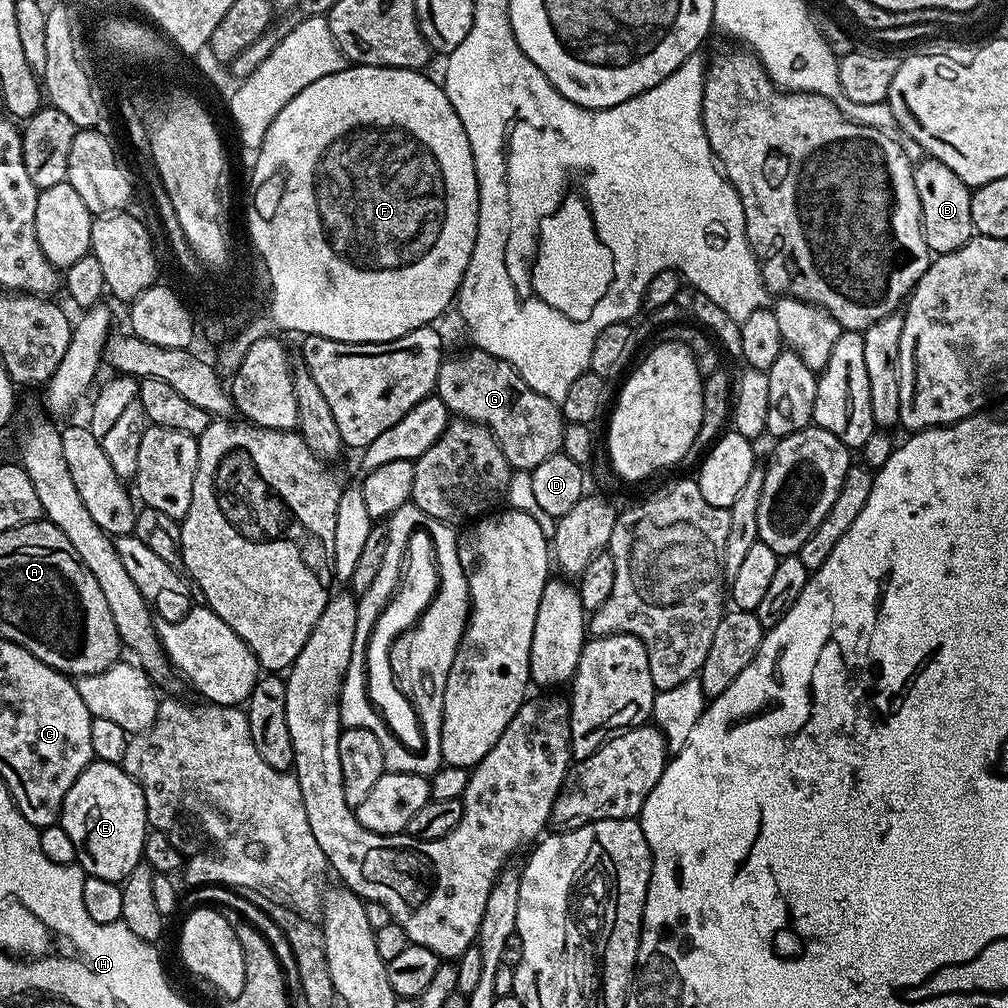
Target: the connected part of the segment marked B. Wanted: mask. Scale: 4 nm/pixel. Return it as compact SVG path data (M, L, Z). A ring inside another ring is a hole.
M924 158L924 161L917 163L912 169L920 205L922 206L922 234L926 238L926 246L929 252L939 254L941 252L953 252L966 242L970 242L974 235L972 219L970 218L970 202L972 201L973 189L950 170L942 162L931 158Z

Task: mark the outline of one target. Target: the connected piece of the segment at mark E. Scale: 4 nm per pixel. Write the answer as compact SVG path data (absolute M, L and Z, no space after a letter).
M93 759L92 763L86 766L86 770L78 774L74 786L70 786L70 790L64 795L58 823L74 841L76 863L87 875L122 882L130 874L130 870L134 870L134 866L142 863L144 840L150 831L148 811L142 790L131 776L124 773L121 765Z

